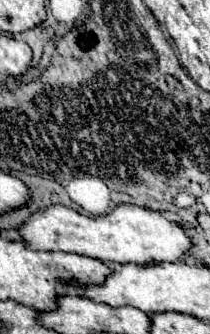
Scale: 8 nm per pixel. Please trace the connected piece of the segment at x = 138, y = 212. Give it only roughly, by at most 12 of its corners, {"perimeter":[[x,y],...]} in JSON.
{"perimeter":[[53,205],[17,233],[31,249],[107,263],[177,263],[193,247],[165,211],[99,217]]}

